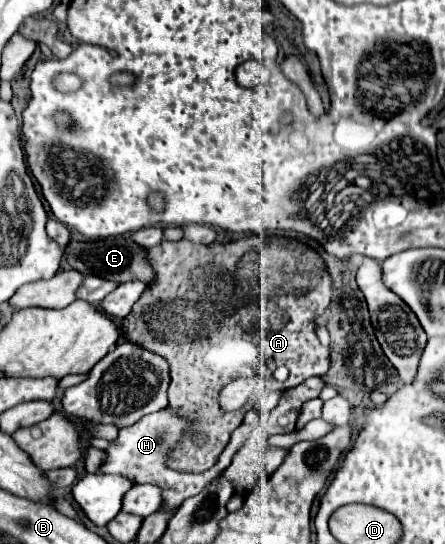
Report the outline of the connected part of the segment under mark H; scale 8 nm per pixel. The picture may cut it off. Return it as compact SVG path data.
M164 408L156 414L148 414L144 416L140 422L136 422L134 426L128 426L124 430L118 432L118 438L106 448L106 458L100 466L98 472L104 474L118 474L124 476L132 482L148 482L148 484L156 484L162 490L162 508L164 510L176 510L186 498L196 496L198 492L202 492L208 484L212 484L216 480L216 476L220 476L226 466L230 464L232 456L234 456L234 448L226 448L224 454L218 458L218 462L202 472L202 474L188 474L188 472L176 472L172 468L166 466L168 460L168 448L172 448L176 444L176 438L182 438L182 432L186 430L190 422L184 418L178 418L172 410Z

